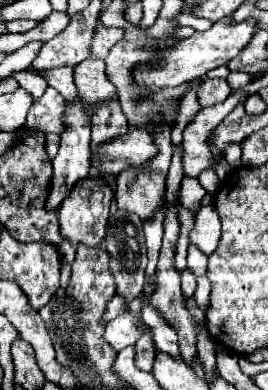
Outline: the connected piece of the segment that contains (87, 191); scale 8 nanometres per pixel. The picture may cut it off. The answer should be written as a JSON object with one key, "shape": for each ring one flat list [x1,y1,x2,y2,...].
{"shape":[[90,177,86,183,78,183,78,187,72,191,70,197,62,201,62,207,58,209,58,223,60,223,60,235,70,241,72,245,88,245,88,247,100,247,106,235,108,225,108,207,114,197,114,187,106,187,106,183,98,183,98,179]]}

